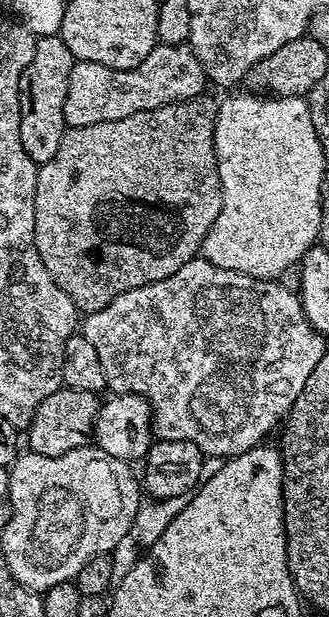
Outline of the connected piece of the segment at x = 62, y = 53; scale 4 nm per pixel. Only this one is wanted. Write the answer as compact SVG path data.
M62 36L39 37L34 43L32 63L28 63L28 67L24 67L24 75L20 79L20 115L22 116L20 119L20 143L24 143L24 151L28 151L28 159L32 159L37 166L48 163L48 159L52 159L52 155L56 155L56 151L60 151L60 139L66 134L68 128L64 119L64 99L68 99L68 77L72 75L75 60L72 51L68 51L68 43L64 43Z

